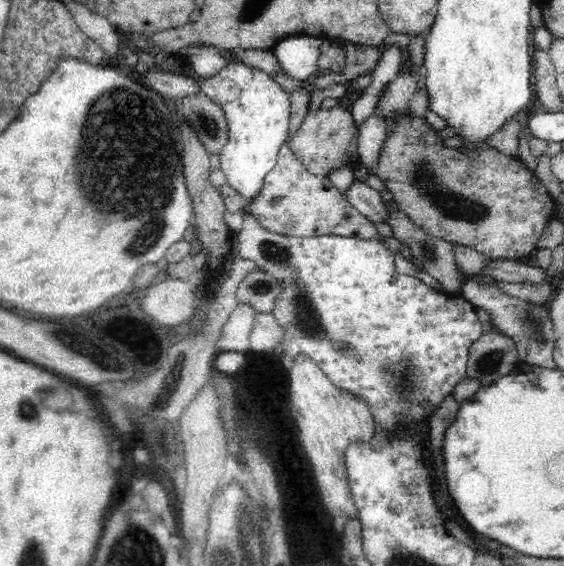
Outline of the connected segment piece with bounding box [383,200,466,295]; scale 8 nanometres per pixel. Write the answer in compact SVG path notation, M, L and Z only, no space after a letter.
M383 201L387 215L385 216L385 223L391 230L391 237L398 242L399 246L406 246L410 256L412 256L414 262L418 264L420 269L424 271L428 276L432 276L445 286L445 292L450 294L460 294L462 286L466 278L461 274L459 266L456 262L454 254L454 244L446 242L440 238L430 236L425 233L421 227L416 226L410 217L396 206L396 201Z

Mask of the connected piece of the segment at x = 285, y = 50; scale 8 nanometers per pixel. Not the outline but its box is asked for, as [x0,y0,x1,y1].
[272,35,325,81]

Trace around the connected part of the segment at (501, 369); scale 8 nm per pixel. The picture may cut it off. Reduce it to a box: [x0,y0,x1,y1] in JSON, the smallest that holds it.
[467,327,520,387]

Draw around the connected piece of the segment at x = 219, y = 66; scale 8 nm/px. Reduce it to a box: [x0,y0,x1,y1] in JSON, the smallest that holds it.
[181,47,229,78]

